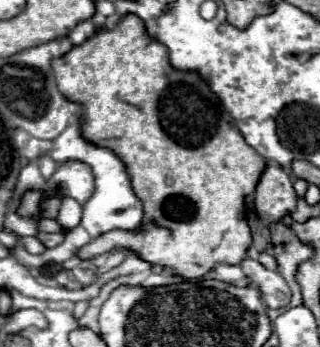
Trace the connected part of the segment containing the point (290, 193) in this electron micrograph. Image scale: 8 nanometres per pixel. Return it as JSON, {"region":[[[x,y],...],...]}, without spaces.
{"region":[[[266,165],[254,191],[256,211],[264,223],[282,219],[288,211],[296,209],[296,193],[288,173],[278,165]]]}

